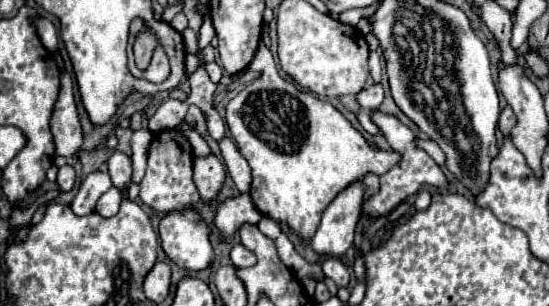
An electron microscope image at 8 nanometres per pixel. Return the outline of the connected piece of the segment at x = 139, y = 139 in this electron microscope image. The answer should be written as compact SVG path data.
M139 129L133 133L131 137L131 161L133 161L133 181L139 183L145 175L145 161L147 161L147 153L149 153L149 145L153 141L153 135L147 129Z

